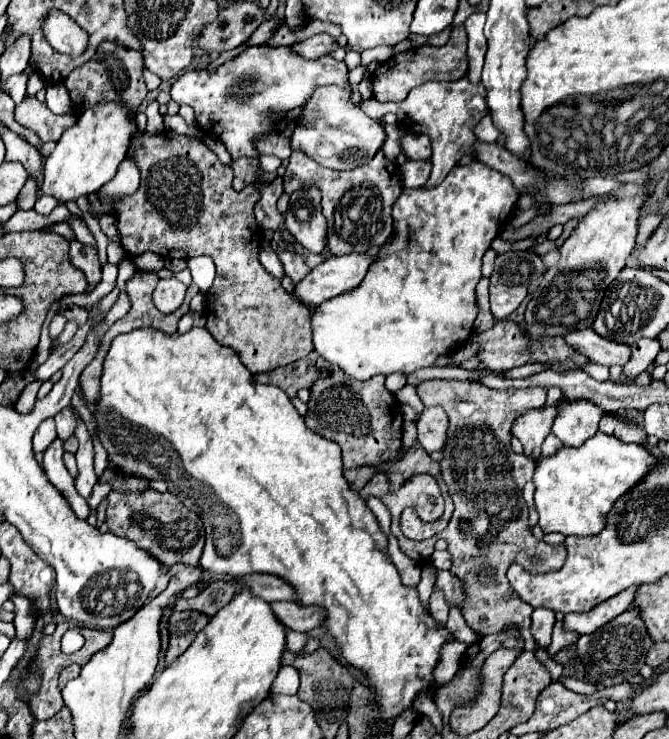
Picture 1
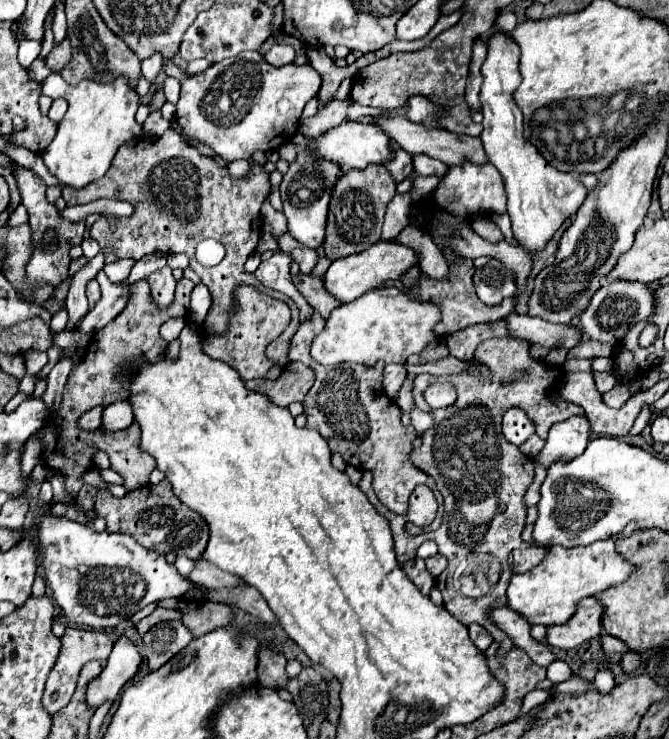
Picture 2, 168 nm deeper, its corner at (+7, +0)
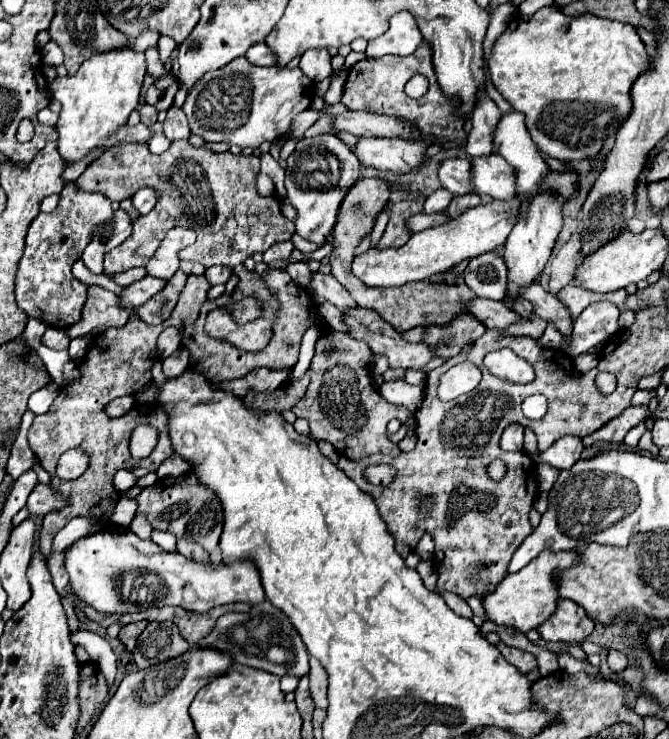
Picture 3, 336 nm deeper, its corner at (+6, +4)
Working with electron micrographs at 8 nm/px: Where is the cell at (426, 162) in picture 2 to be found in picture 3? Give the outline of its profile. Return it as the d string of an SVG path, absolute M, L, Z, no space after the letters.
M467 156L457 160L445 160L439 168L439 180L455 196L475 192L471 184L471 162Z

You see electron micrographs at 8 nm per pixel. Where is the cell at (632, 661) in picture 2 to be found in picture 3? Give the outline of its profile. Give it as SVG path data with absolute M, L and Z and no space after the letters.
M609 650L607 664L609 664L609 668L611 668L613 672L623 672L623 670L629 666L627 656L625 656L623 652L619 652L619 650Z

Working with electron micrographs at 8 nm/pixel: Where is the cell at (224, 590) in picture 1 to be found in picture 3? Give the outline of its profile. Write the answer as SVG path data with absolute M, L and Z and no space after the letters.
M135 622L135 624L129 624L129 626L123 626L121 632L119 632L119 640L125 644L125 650L133 650L135 648L135 642L139 638L139 634L143 632L147 622Z

